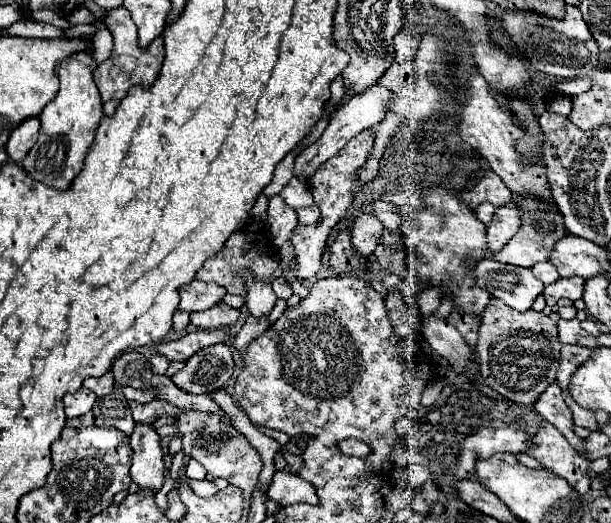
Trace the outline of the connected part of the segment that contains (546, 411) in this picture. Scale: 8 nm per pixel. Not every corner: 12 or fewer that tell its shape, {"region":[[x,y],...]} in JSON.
{"region":[[555,383],[537,399],[535,411],[555,423],[583,455],[585,439],[573,427],[571,409]]}

